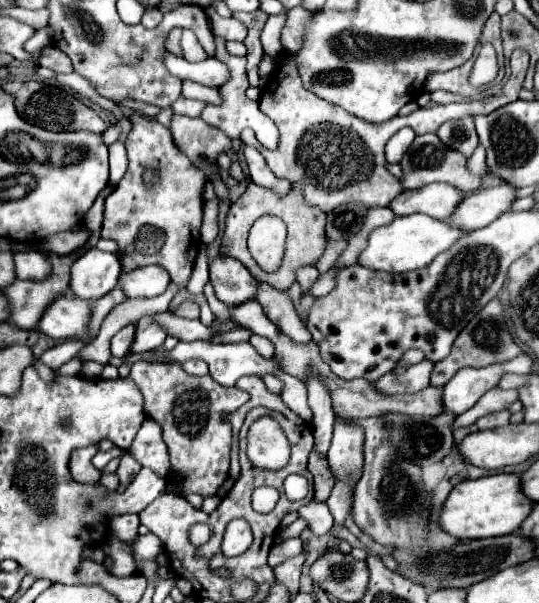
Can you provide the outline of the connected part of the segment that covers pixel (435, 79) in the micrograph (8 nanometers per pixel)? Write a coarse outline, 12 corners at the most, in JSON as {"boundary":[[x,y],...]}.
{"boundary":[[478,52],[448,72],[428,74],[424,90],[478,94],[468,82]]}

